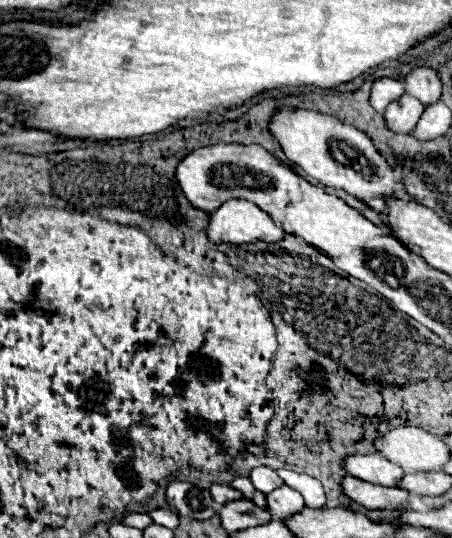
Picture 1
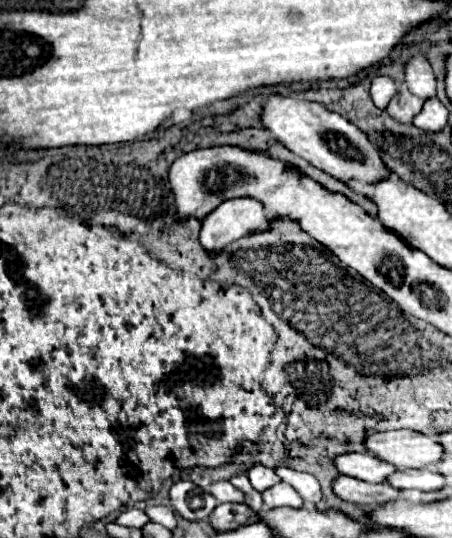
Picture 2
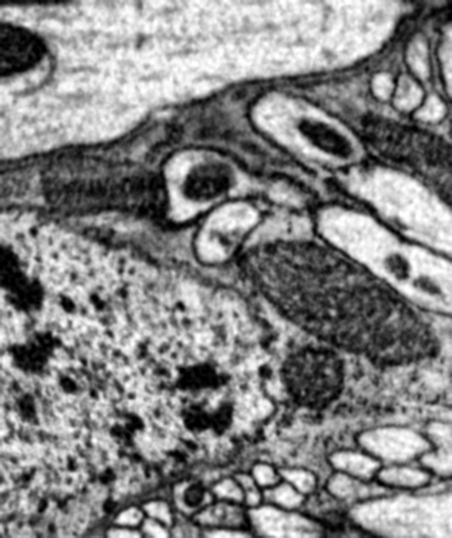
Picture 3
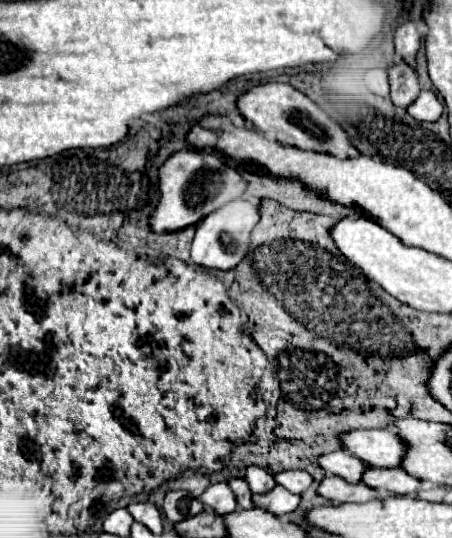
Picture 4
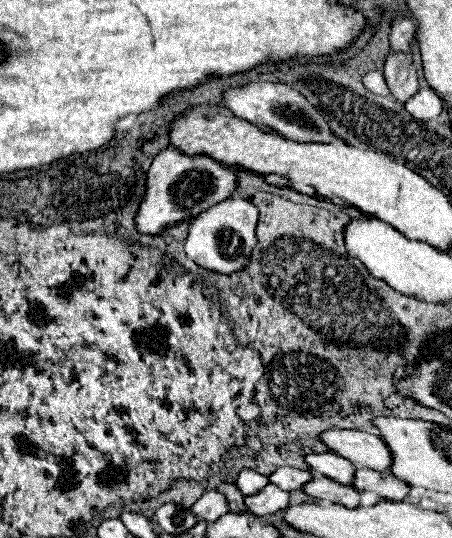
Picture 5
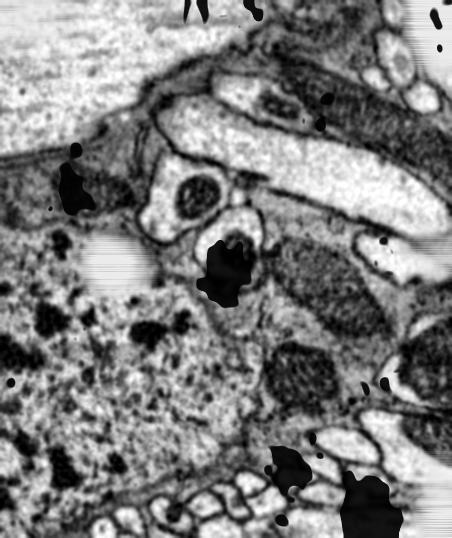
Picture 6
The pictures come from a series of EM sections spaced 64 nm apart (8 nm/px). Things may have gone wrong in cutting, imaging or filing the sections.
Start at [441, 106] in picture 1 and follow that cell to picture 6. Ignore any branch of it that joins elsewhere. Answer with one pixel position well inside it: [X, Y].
[422, 96]

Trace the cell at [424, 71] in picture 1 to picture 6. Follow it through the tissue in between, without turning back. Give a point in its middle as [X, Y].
[394, 13]

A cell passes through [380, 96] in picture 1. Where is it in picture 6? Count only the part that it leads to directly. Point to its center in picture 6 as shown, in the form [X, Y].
[374, 76]

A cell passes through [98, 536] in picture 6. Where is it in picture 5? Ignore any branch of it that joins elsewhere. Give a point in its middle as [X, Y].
[113, 533]

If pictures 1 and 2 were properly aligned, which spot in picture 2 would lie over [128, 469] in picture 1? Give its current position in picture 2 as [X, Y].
[130, 466]

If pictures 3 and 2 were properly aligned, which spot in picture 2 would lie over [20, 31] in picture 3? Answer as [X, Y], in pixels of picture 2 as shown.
[17, 36]

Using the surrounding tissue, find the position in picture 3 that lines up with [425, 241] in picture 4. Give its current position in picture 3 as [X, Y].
[427, 236]

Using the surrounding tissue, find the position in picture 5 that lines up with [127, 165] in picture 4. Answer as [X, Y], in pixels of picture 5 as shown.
[121, 166]

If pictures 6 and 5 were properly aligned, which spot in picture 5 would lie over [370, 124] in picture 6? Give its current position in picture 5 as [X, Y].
[369, 124]

